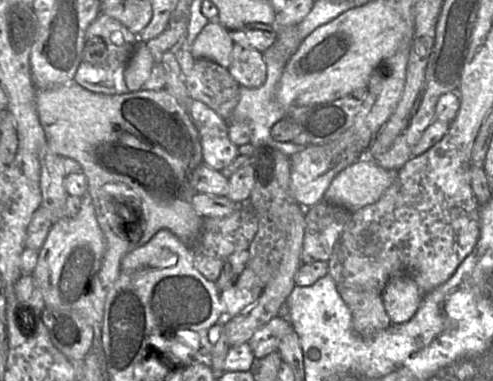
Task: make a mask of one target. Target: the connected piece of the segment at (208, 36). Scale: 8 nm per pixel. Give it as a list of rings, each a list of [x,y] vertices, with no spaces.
[[[214,19],[198,34],[191,53],[194,59],[207,59],[228,68],[232,61],[234,44],[230,30]]]

